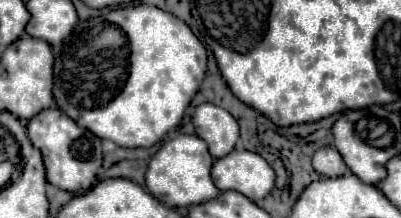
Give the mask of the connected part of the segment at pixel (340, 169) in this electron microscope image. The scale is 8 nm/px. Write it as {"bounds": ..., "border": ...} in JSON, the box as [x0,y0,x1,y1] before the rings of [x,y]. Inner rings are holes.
{"bounds":[312,146,348,178],"border":[[[324,146],[318,148],[312,156],[312,166],[316,168],[318,174],[328,176],[328,178],[336,178],[336,176],[344,176],[348,172],[342,154],[334,148],[334,146]]]}

